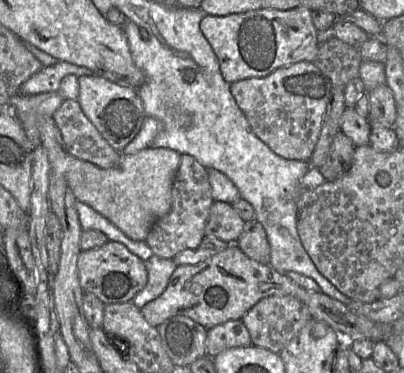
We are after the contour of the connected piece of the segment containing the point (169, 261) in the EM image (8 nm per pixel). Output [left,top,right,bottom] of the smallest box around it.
[131,254,176,308]

